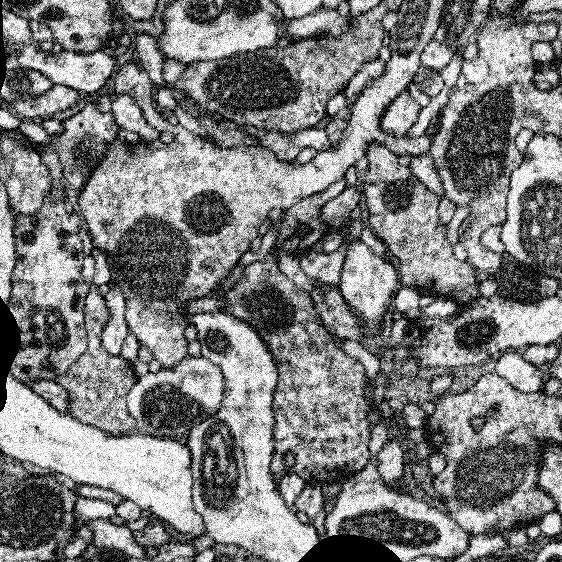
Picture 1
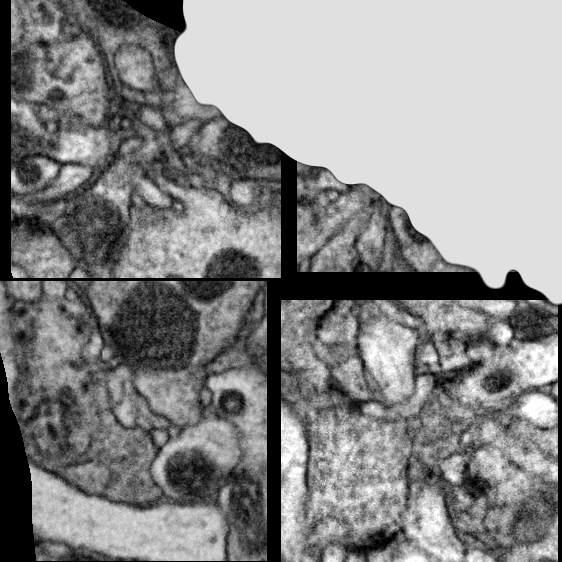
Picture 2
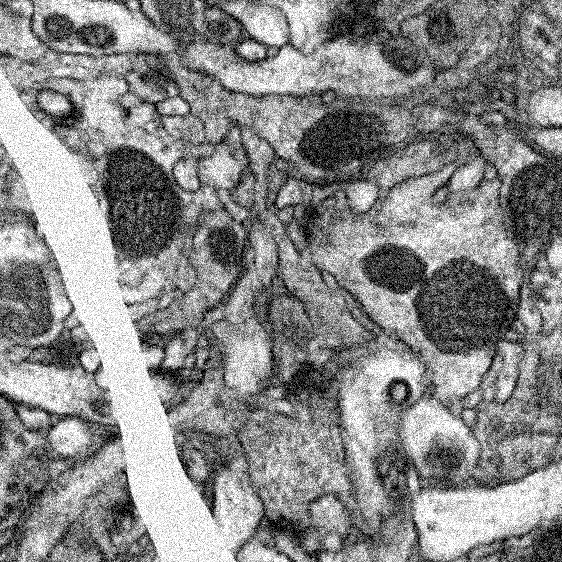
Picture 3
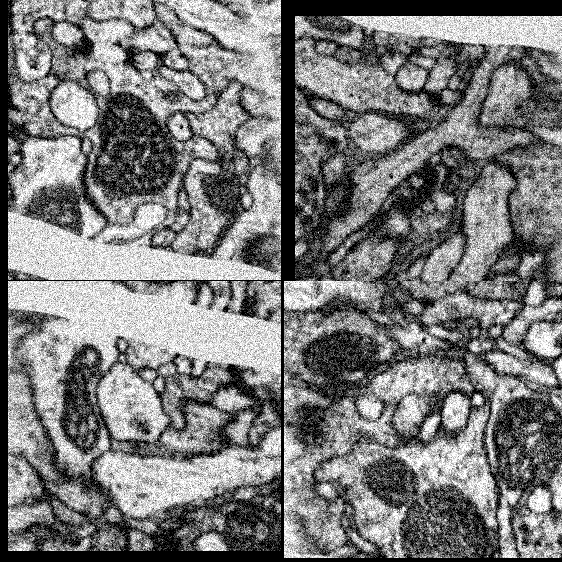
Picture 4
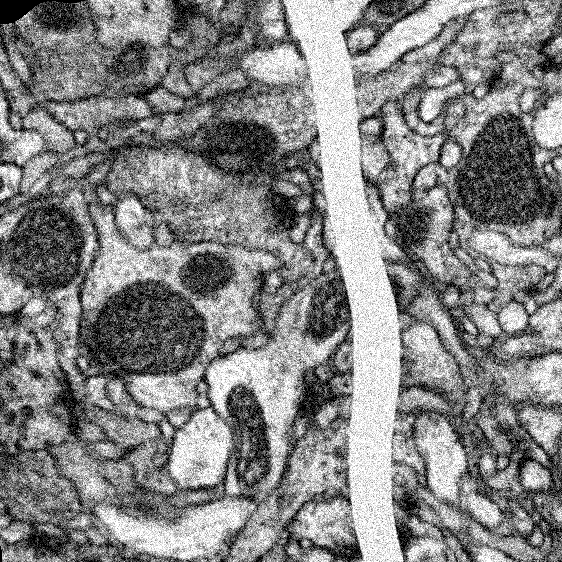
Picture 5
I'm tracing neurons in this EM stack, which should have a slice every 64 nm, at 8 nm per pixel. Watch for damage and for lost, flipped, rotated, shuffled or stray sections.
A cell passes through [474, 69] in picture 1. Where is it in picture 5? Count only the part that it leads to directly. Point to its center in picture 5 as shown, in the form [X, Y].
[469, 75]

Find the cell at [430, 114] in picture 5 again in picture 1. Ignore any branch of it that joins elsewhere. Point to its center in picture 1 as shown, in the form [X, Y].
[428, 81]

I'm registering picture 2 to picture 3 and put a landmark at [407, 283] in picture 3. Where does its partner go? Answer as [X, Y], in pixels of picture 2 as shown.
[198, 294]

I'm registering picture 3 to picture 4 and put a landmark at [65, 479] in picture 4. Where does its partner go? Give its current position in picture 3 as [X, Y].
[377, 519]

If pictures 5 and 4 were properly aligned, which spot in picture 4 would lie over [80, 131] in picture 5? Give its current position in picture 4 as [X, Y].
[495, 329]

